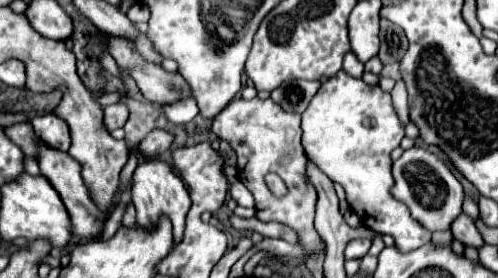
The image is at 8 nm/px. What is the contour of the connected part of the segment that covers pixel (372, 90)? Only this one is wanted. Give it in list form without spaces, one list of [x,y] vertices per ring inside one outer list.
[[[340,71],[324,81],[312,97],[308,109],[302,113],[302,131],[306,157],[332,181],[344,187],[350,209],[368,229],[392,235],[396,249],[402,253],[418,249],[430,241],[432,233],[412,219],[404,203],[390,195],[394,185],[390,151],[396,149],[404,137],[404,127],[392,107],[390,93],[384,93],[378,85],[368,87],[362,79],[354,79]]]

